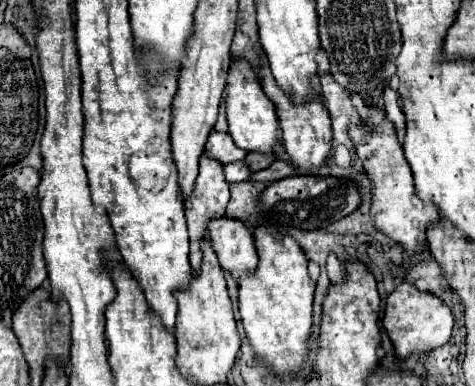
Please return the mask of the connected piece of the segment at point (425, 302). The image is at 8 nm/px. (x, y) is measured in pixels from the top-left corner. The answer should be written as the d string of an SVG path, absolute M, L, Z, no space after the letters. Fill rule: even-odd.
M403 282L387 296L383 326L393 340L399 358L405 358L411 352L425 352L447 344L453 330L453 314L451 308L435 294L421 292L415 284Z

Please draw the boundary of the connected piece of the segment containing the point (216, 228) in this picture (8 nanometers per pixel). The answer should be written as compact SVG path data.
M223 216L209 224L209 240L215 246L219 264L235 278L257 268L257 252L251 230L237 218Z

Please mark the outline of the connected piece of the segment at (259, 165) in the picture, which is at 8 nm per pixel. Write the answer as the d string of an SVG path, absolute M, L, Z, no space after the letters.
M249 152L247 158L245 158L247 166L249 166L253 172L265 170L267 166L271 166L273 160L275 160L275 154L273 154L273 156L261 156L261 152Z

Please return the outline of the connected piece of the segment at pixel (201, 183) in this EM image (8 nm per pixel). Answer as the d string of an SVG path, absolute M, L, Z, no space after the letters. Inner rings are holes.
M201 156L199 160L199 176L195 180L193 192L189 200L185 200L185 216L191 238L191 268L199 270L201 264L201 240L207 232L207 222L213 216L221 216L229 202L229 184L223 176L223 164L217 160L209 160L209 156Z

